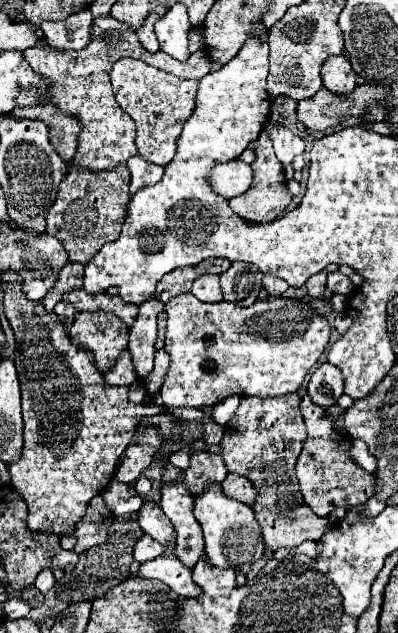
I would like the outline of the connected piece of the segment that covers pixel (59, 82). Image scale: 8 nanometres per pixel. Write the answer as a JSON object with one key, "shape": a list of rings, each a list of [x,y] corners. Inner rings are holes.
{"shape":[[[100,16],[92,24],[92,40],[84,50],[72,52],[72,50],[56,50],[48,44],[28,48],[24,52],[24,60],[30,64],[30,68],[44,76],[48,80],[48,88],[42,94],[36,94],[32,90],[20,90],[20,96],[16,96],[16,106],[38,106],[38,104],[54,104],[64,114],[74,116],[80,122],[80,136],[78,136],[78,150],[74,160],[70,160],[70,168],[84,168],[90,172],[102,172],[110,170],[116,164],[126,164],[128,158],[138,154],[136,142],[136,124],[134,120],[116,104],[112,86],[110,86],[110,68],[116,60],[130,56],[138,58],[150,66],[162,68],[164,72],[170,72],[178,78],[190,78],[200,80],[210,72],[210,58],[198,50],[190,54],[186,62],[178,62],[158,50],[156,54],[150,54],[142,48],[142,44],[136,38],[136,32],[130,30],[128,24],[118,22],[112,16]]]}

